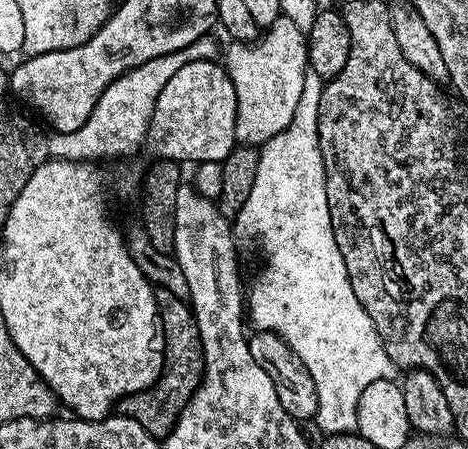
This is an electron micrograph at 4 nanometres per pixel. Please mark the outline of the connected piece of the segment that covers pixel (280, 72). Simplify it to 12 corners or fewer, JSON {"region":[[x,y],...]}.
{"region":[[280,17],[223,50],[235,136],[260,148],[291,124],[309,43]]}

